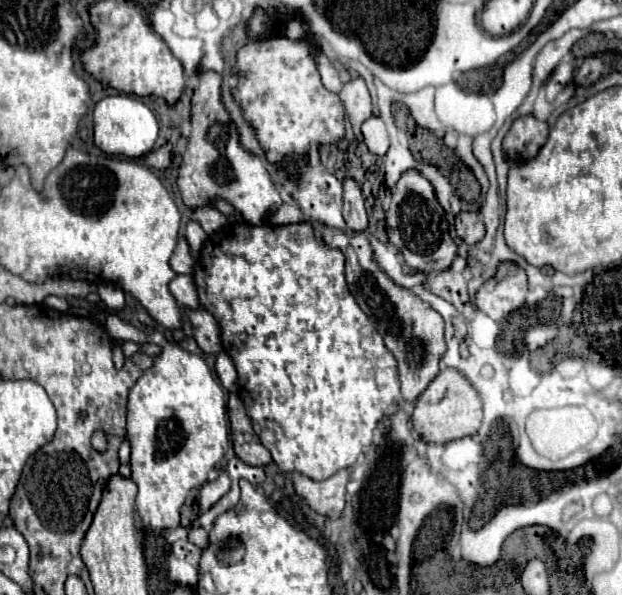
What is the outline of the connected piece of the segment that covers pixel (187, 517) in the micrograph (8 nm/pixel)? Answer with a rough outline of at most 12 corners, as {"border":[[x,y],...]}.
{"border":[[197,503],[181,507],[181,525],[189,525],[199,515]]}

